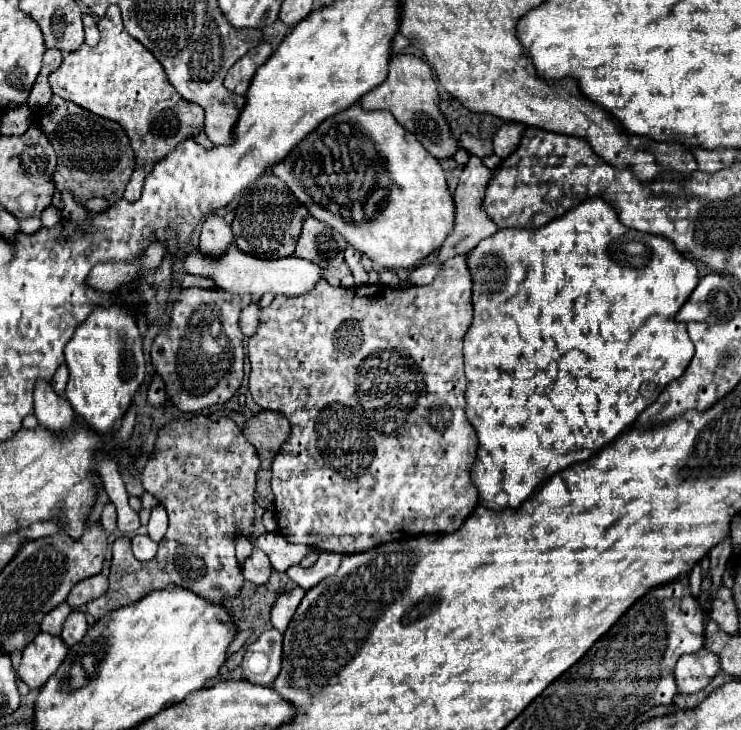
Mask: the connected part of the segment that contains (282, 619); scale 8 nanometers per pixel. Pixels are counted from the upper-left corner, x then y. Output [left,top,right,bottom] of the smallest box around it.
[271,587,307,633]

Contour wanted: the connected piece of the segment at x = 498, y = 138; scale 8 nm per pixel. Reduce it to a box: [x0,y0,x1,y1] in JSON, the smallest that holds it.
[493,123,527,159]

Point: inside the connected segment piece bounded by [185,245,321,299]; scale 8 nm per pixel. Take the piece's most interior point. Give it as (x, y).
(238, 273)

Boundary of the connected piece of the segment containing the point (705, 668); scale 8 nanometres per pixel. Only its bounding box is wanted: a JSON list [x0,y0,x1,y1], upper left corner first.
[675,649,721,693]

